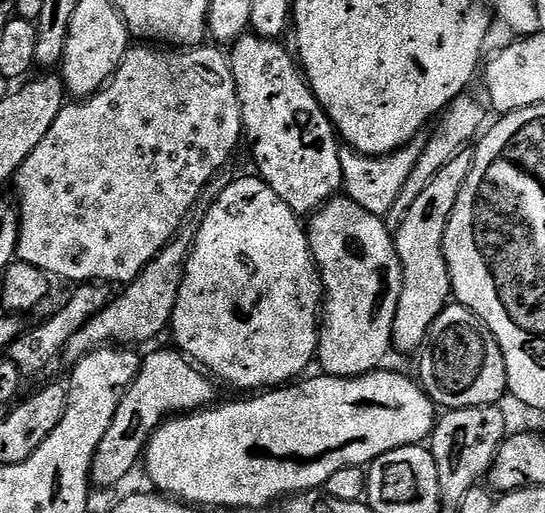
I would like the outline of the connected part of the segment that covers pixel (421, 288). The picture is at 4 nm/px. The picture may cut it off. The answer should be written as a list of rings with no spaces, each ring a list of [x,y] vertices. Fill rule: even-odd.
[[[468,148],[453,156],[446,167],[440,169],[438,175],[430,180],[418,199],[414,200],[402,226],[394,232],[396,254],[403,268],[402,292],[399,294],[392,329],[393,347],[397,351],[417,353],[423,347],[434,320],[449,305],[452,281],[449,279],[449,268],[445,260],[445,228],[466,176],[473,166],[473,156],[474,152]]]

